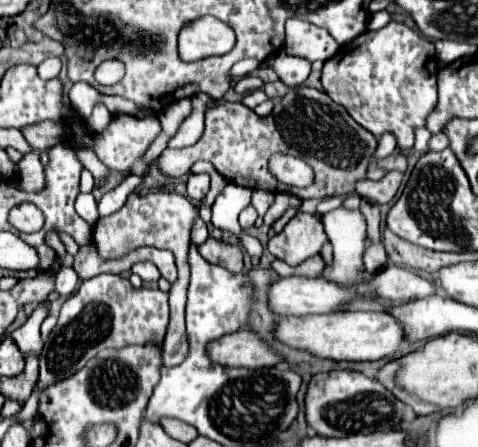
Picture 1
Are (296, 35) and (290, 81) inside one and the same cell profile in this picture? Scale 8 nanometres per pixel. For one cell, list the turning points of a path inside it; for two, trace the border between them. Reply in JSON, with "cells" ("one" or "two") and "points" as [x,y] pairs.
{"cells":"two","points":[[282,50],[285,50],[288,55],[293,55],[294,57],[302,57],[303,59],[307,59],[308,61],[310,61],[310,63],[312,63]]}

